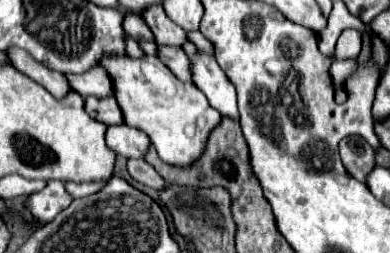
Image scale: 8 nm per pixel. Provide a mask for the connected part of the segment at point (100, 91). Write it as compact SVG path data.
M94 66L82 74L66 74L66 80L74 92L80 96L112 96L112 84L104 68Z

